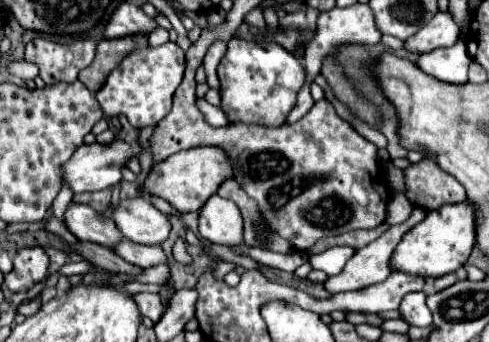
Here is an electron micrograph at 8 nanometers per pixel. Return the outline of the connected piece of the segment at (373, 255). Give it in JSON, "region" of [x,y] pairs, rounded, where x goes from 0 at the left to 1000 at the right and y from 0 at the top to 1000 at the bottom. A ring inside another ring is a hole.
{"region":[[[847,605],[843,629],[838,629],[826,652],[798,664],[798,670],[793,670],[785,687],[777,687],[769,705],[761,705],[761,711],[753,711],[748,722],[732,728],[732,734],[716,751],[716,763],[708,769],[708,781],[703,781],[703,792],[699,792],[699,798],[691,798],[687,810],[671,810],[671,816],[663,822],[663,845],[667,845],[671,857],[728,851],[728,839],[740,839],[740,845],[744,845],[744,839],[757,839],[757,833],[769,833],[769,827],[785,822],[785,816],[798,804],[798,781],[793,781],[798,746],[802,746],[802,734],[810,728],[810,716],[818,711],[822,687],[826,687],[826,681],[834,681],[834,675],[838,675],[851,652],[859,652],[867,635],[871,635],[871,617],[867,617],[867,611],[859,611],[859,605]]]}

